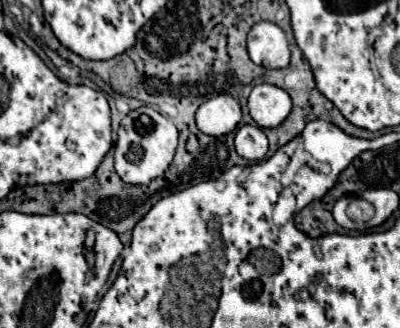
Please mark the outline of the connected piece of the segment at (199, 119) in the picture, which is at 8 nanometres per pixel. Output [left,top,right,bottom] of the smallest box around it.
[195,95,241,137]

